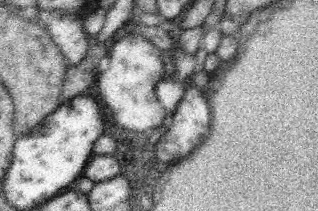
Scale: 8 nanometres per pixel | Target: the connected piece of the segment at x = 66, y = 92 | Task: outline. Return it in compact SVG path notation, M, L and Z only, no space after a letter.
M91 38L85 58L75 65L68 65L62 86L61 96L64 101L86 94L87 90L97 81L97 66L101 58L108 56L105 46L99 45L97 38Z

